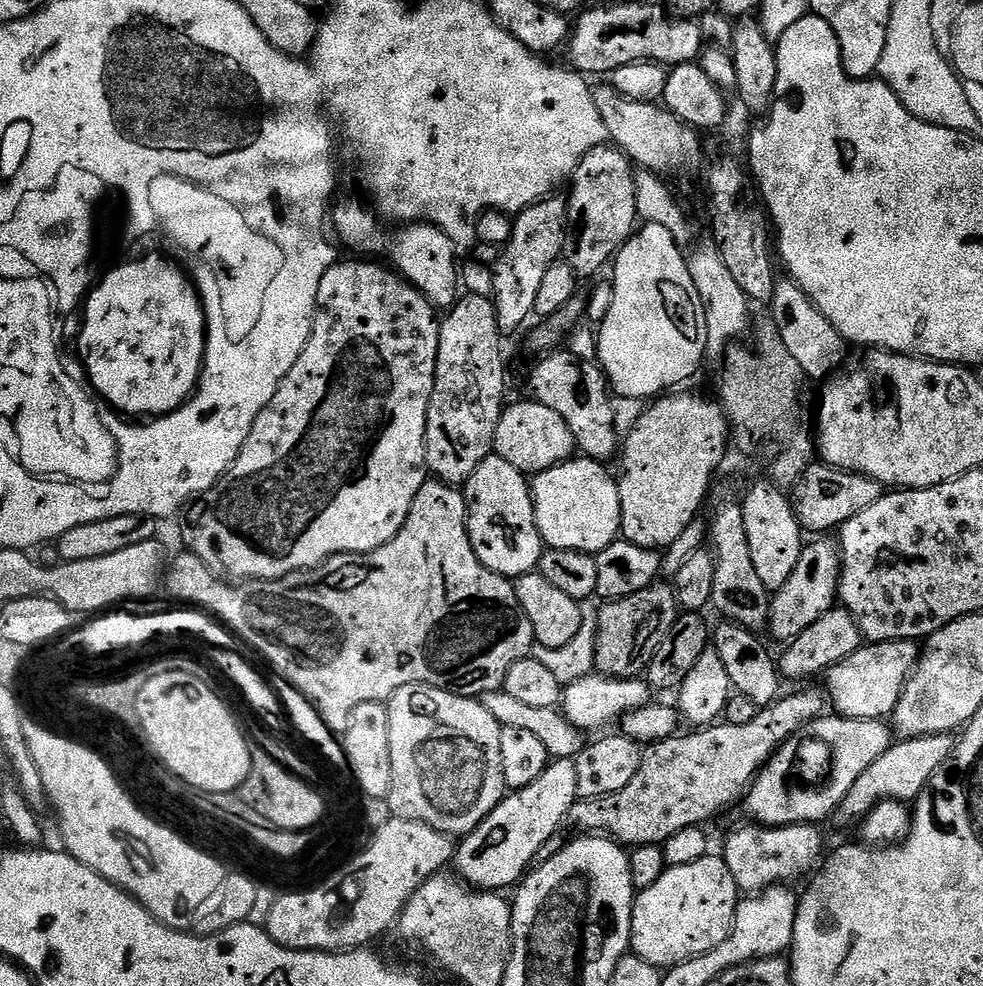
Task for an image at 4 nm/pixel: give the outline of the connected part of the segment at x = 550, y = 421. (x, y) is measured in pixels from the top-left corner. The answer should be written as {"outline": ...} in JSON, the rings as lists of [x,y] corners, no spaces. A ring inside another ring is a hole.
{"outline":[[[531,398],[520,400],[517,404],[509,403],[498,418],[498,430],[494,430],[494,442],[492,443],[495,455],[506,458],[510,466],[515,466],[519,472],[531,478],[538,472],[545,472],[559,464],[565,464],[566,461],[573,459],[577,455],[576,439],[566,426],[566,421],[562,419],[562,414],[557,414],[550,410],[550,406],[542,406]]]}

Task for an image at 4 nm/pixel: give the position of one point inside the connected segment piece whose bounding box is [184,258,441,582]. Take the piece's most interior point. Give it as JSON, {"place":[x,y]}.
{"place":[331,467]}

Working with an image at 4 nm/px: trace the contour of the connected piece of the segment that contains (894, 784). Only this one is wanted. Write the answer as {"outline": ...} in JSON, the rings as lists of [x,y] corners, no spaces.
{"outline":[[[948,734],[897,739],[872,766],[858,776],[853,788],[836,809],[835,819],[840,819],[844,824],[852,824],[855,820],[857,823],[863,821],[870,810],[877,808],[883,800],[915,801],[930,782],[930,778],[934,778],[939,768],[952,757],[953,747],[953,737]]]}

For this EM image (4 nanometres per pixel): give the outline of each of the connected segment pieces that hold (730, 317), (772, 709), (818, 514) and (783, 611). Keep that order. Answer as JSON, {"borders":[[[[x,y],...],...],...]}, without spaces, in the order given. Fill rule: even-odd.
{"borders":[[[[711,238],[700,240],[696,249],[687,253],[690,278],[694,278],[694,286],[698,286],[698,294],[702,298],[704,317],[706,318],[706,338],[708,339],[707,355],[723,357],[727,353],[735,336],[740,336],[748,328],[748,295],[734,282],[729,268],[720,253],[720,245]],[[732,340],[732,341],[731,341]]],[[[817,688],[785,695],[775,704],[761,707],[754,719],[743,726],[717,722],[699,730],[688,730],[692,732],[685,736],[677,734],[647,745],[638,774],[634,774],[632,781],[618,790],[618,794],[577,799],[576,804],[566,810],[560,832],[599,834],[621,846],[640,848],[644,844],[662,846],[666,838],[678,834],[678,830],[707,825],[707,820],[714,819],[731,804],[739,805],[743,801],[744,793],[777,748],[799,728],[825,715],[826,696]]],[[[813,462],[800,476],[790,499],[805,533],[828,534],[831,528],[832,531],[840,529],[843,524],[850,522],[850,518],[854,518],[854,514],[862,514],[862,510],[874,506],[881,494],[882,486],[874,478],[857,472],[843,472],[840,468],[833,468],[831,464]]],[[[816,538],[805,543],[802,554],[798,558],[798,566],[794,566],[794,574],[771,597],[772,609],[768,615],[767,631],[772,631],[776,640],[791,642],[802,634],[818,618],[822,618],[831,608],[837,607],[840,590],[840,554],[835,543],[828,538]]]]}

